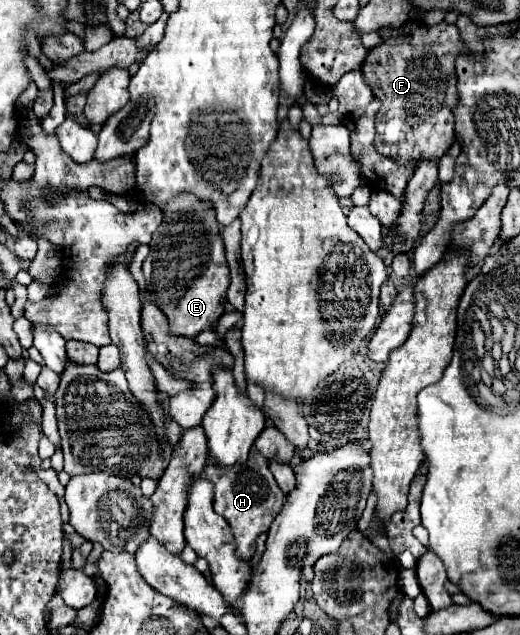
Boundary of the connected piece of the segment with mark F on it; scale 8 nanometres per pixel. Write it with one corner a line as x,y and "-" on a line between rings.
407,21
399,29
381,29
381,35
385,41
369,51
361,67
375,97
381,99
381,109
375,119
377,127
375,147
381,155
393,157
399,163
419,161
419,159
439,159
443,157
443,153
447,153
447,149
455,141
453,111
459,103
455,59
465,51
465,43
461,41
459,29
455,25
445,25
445,23
425,27
419,25
417,21

